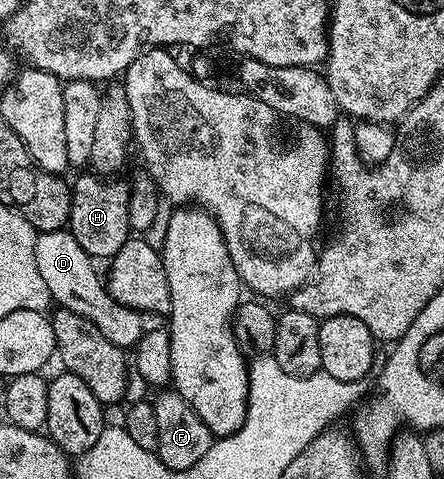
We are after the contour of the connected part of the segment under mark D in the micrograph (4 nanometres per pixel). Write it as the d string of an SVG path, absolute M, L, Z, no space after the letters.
M65 228L37 233L34 257L38 263L38 273L46 288L52 290L52 301L57 307L78 312L78 316L90 320L90 324L94 324L94 328L98 328L98 332L102 332L102 336L110 340L110 344L121 348L137 345L142 335L141 311L126 308L118 304L114 296L110 296L105 279L100 279L100 274L96 271L97 263L83 250L82 244L74 240L71 230Z

